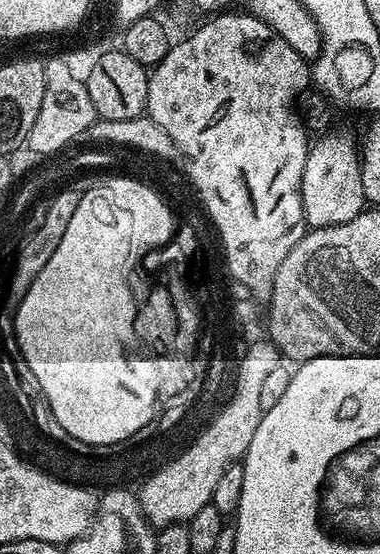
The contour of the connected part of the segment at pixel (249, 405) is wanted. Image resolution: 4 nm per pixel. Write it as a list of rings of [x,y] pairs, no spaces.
[[[257,337],[246,351],[240,352],[239,359],[241,364],[237,367],[235,393],[233,395],[232,392],[228,396],[223,407],[224,415],[206,431],[201,441],[185,458],[177,460],[177,463],[157,475],[145,488],[145,508],[149,511],[147,519],[170,524],[188,524],[187,516],[194,515],[194,512],[212,504],[215,485],[219,482],[220,475],[227,470],[227,465],[244,460],[251,445],[251,437],[255,437],[255,429],[259,429],[263,414],[259,405],[259,392],[263,390],[263,381],[274,371],[275,365],[282,363],[283,356],[268,338]]]

